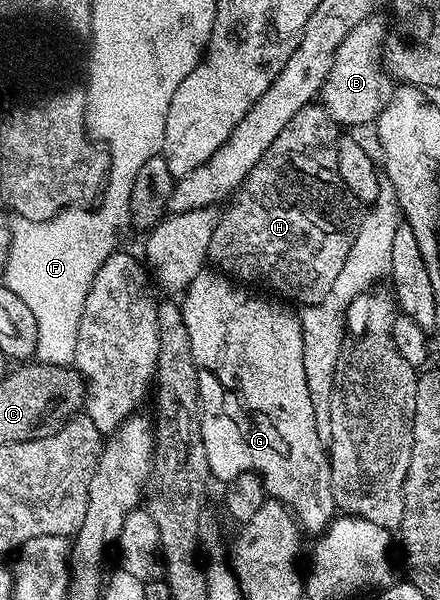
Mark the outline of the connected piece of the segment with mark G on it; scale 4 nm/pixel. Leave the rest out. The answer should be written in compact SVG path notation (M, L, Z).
M204 268L191 280L183 291L180 299L183 324L187 328L187 336L191 336L191 356L195 356L195 368L199 380L199 396L201 397L201 431L203 432L203 448L207 448L207 464L210 475L214 479L228 480L240 474L258 474L261 483L265 485L265 493L277 502L283 503L293 512L298 526L306 535L319 536L326 530L338 513L337 505L331 492L331 464L327 443L319 440L319 428L315 428L315 407L311 404L311 392L307 392L307 374L303 372L303 332L301 319L296 313L288 310L288 305L280 301L268 302L260 293L248 294L244 285L238 284L234 279L218 272L213 268Z

